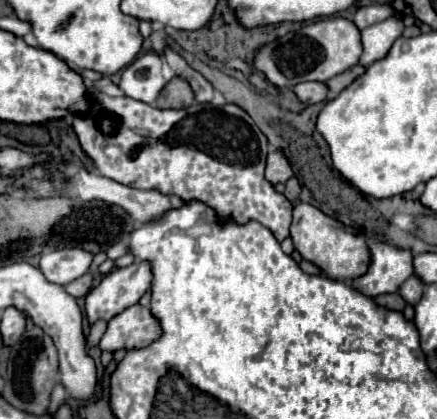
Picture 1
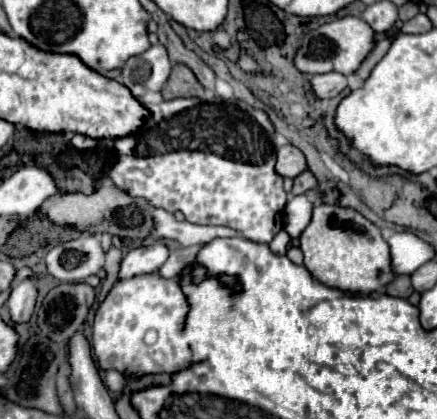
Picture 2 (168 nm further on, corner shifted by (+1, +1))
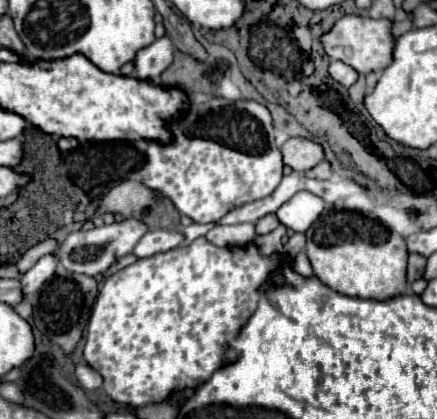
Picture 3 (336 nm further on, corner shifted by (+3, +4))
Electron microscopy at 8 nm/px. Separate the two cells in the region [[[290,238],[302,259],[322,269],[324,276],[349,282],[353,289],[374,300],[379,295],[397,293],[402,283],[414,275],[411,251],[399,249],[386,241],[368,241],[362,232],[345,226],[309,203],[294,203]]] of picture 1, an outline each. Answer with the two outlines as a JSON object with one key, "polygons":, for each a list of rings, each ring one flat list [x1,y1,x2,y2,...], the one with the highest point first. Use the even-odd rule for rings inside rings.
{"polygons":[[[295,202,292,210,290,238,302,259,310,261,325,273,324,276,336,281,349,282,367,271,370,254,368,239,356,229,345,226,309,203]],[[368,241,370,254,367,271,349,281,349,285,365,297,397,293,402,283,414,275,411,251,388,244,386,241]]]}

